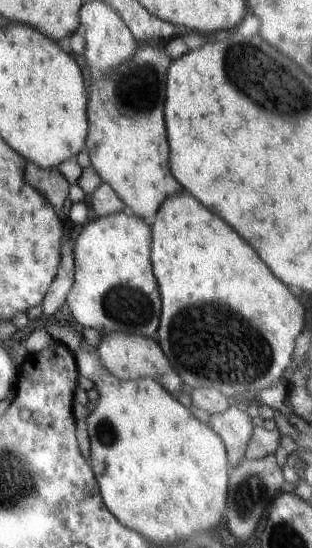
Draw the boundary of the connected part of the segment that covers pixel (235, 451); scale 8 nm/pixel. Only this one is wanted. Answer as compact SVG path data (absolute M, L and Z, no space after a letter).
M233 401L222 413L211 415L207 423L224 442L231 466L245 460L246 446L253 434L252 418L245 411L242 402Z

